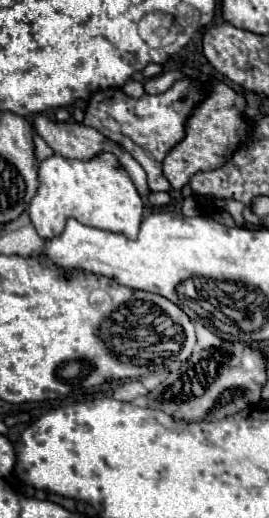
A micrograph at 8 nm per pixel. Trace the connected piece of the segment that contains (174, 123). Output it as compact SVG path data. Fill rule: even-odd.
M183 76L181 80L177 80L167 92L151 96L151 94L143 94L141 98L129 98L123 90L119 88L109 88L109 90L99 90L91 96L89 106L85 110L85 126L91 126L99 132L103 132L107 138L111 138L113 142L117 142L119 146L123 146L145 170L147 174L147 182L149 188L153 192L159 190L169 190L169 182L163 176L163 160L169 154L169 150L181 142L181 138L185 136L185 122L189 120L191 112L195 110L195 106L199 106L209 92L209 84ZM109 118L113 120L113 126L107 124Z

